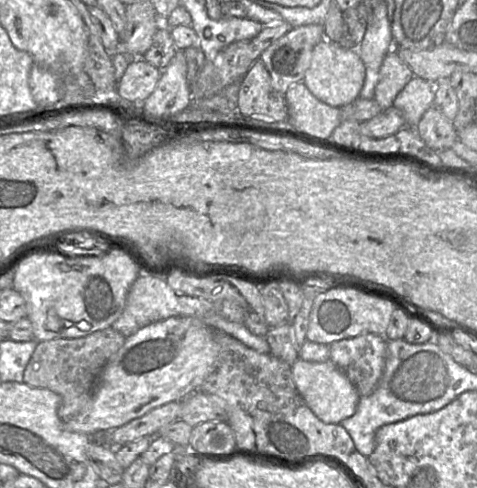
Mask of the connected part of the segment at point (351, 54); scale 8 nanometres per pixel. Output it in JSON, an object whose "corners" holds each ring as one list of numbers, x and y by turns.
{"corners":[[324,38,313,48,310,65,302,81,322,102,330,106,342,107,359,97,365,75,365,66,356,48,347,49]]}

